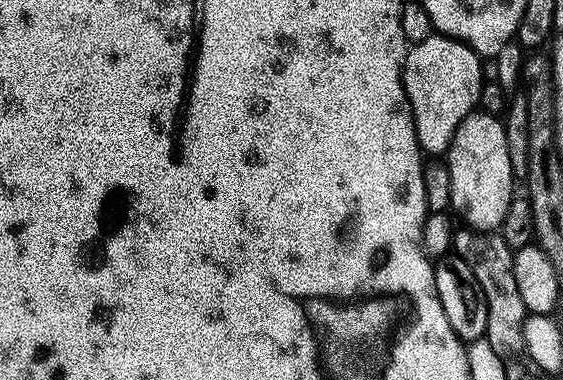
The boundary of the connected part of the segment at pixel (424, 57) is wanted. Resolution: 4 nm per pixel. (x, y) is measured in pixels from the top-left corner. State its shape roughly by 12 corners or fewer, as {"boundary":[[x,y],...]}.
{"boundary":[[434,33],[402,84],[425,155],[445,155],[477,107],[483,59]]}

